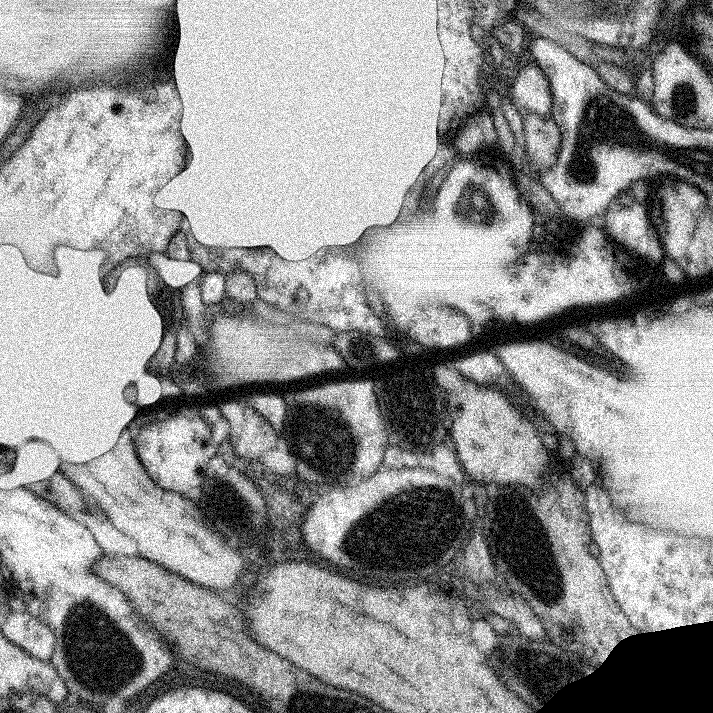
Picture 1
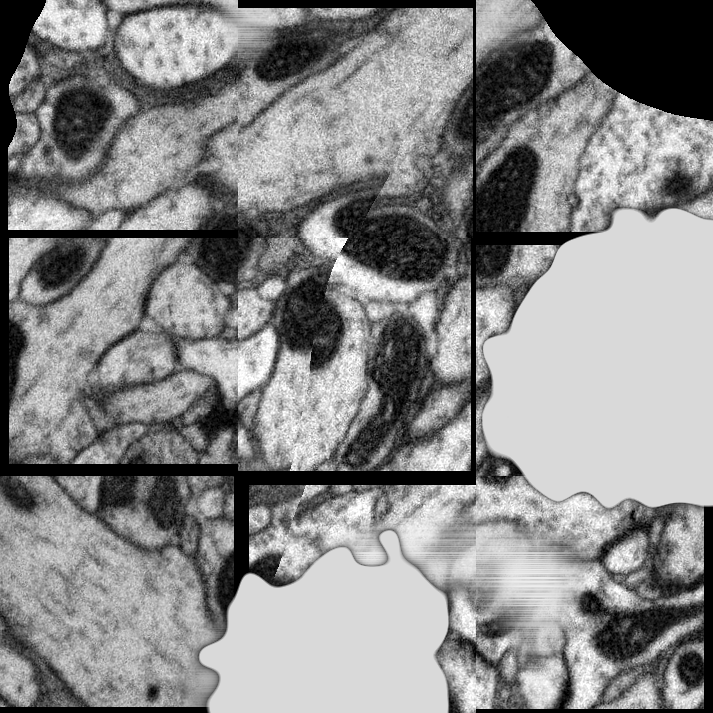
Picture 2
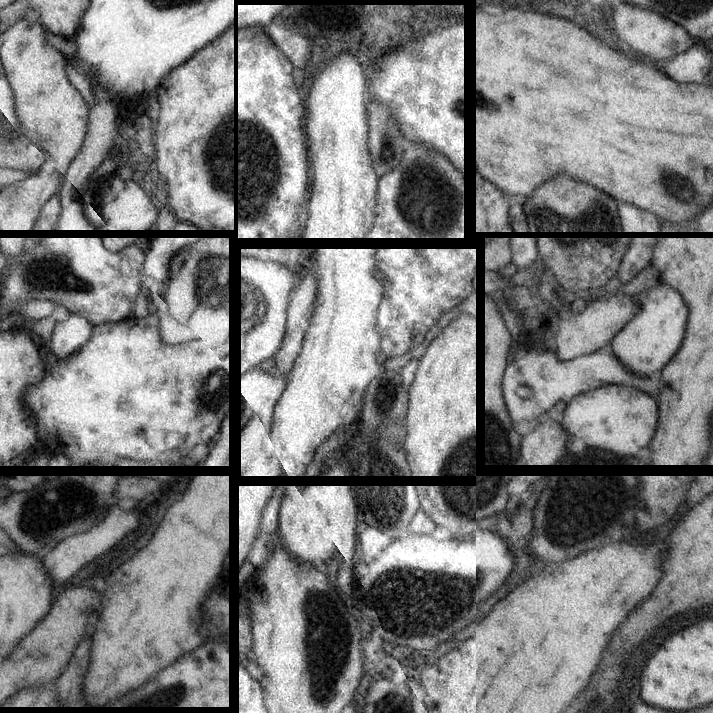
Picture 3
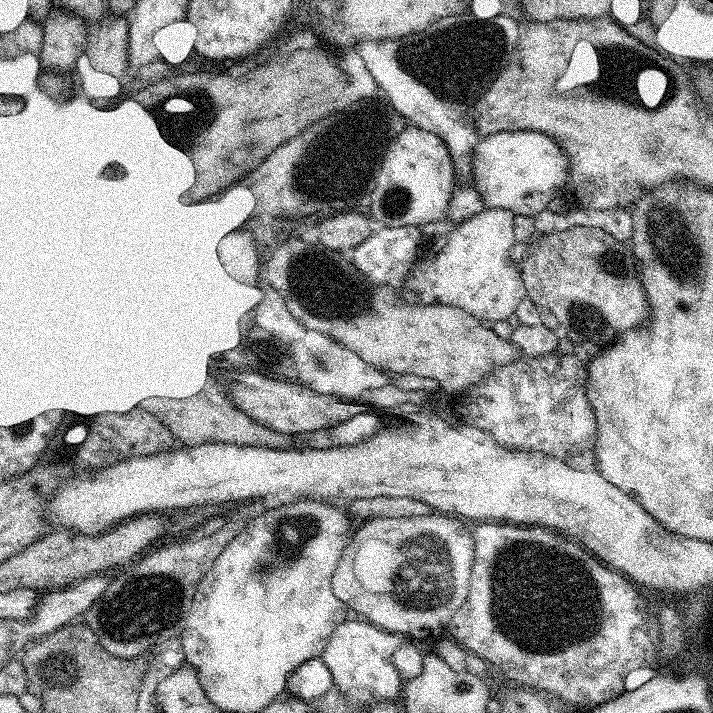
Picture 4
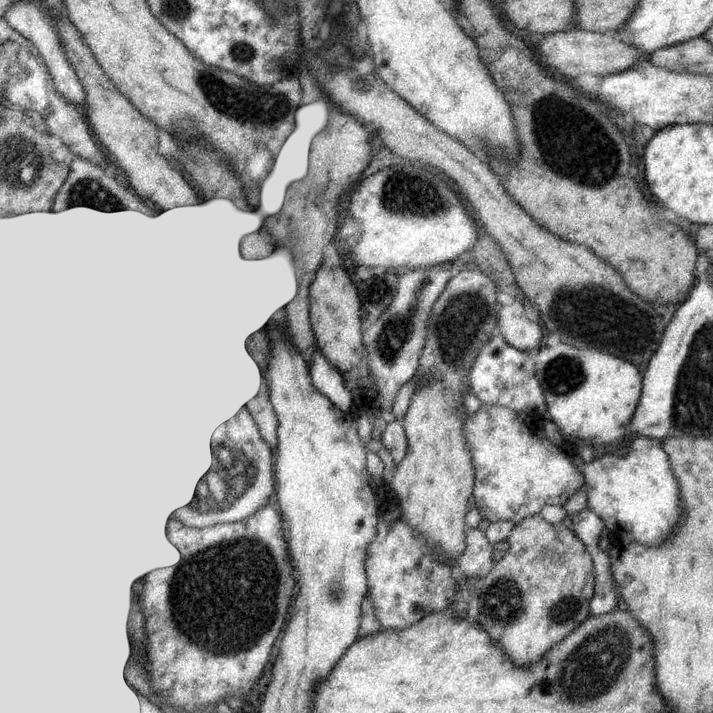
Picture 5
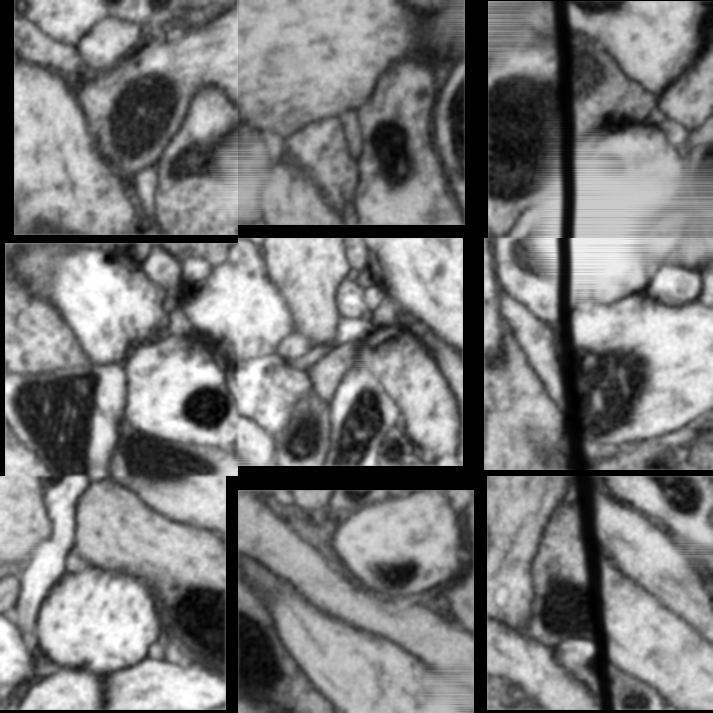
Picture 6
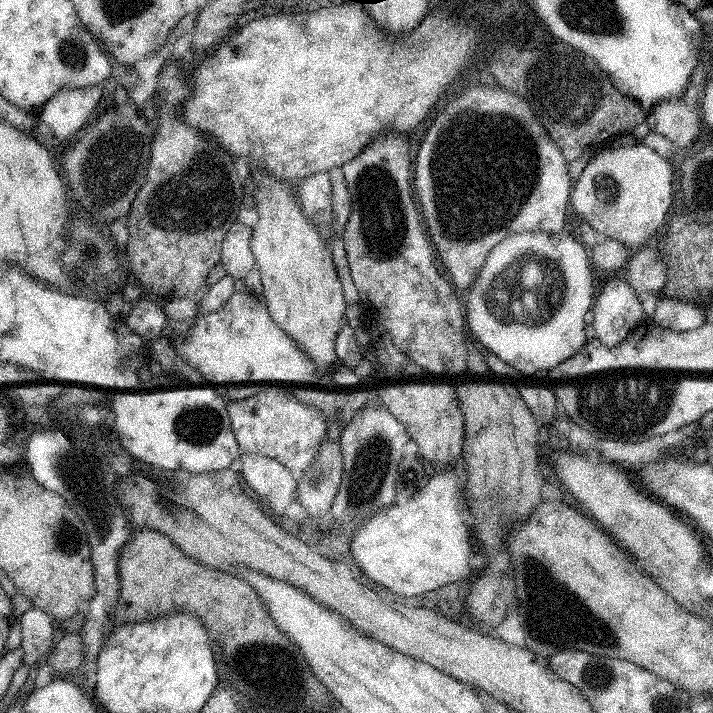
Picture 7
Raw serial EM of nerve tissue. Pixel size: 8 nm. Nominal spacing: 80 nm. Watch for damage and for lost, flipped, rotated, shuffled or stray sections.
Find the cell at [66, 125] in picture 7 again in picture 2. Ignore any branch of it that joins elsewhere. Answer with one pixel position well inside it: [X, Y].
[15, 676]

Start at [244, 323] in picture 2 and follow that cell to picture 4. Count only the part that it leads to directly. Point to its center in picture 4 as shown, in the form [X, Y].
[339, 233]

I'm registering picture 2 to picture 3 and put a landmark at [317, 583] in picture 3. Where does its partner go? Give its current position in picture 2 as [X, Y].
[482, 279]

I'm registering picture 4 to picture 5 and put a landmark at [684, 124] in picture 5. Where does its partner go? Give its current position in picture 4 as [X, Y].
[188, 15]

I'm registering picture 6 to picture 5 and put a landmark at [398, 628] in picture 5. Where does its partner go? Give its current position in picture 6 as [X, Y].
[318, 114]

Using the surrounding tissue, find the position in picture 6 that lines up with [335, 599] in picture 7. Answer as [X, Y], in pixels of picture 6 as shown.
[302, 571]

